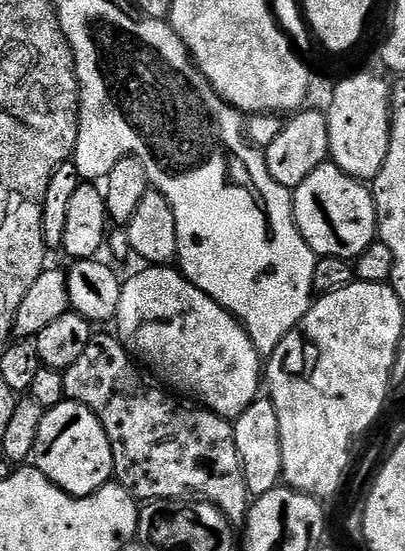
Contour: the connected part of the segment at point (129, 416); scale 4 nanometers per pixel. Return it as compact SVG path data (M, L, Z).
M95 341L88 348L84 348L84 356L80 356L80 360L76 360L76 364L72 364L72 368L68 368L64 372L64 377L67 383L74 384L74 382L78 382L76 401L80 403L81 406L87 406L87 408L98 417L100 424L104 428L104 432L108 436L108 444L112 448L114 478L116 479L117 485L126 489L133 498L142 504L154 504L150 502L178 502L181 498L199 498L202 502L211 502L211 504L219 510L217 513L221 515L223 519L226 517L230 522L238 522L238 524L245 523L246 512L252 499L250 494L246 491L246 481L242 476L242 466L234 444L233 425L227 424L221 418L215 418L214 415L205 408L185 410L182 406L173 406L173 404L161 394L161 392L163 393L161 389L158 389L159 391L149 390L149 388L146 387L145 380L138 375L138 373L140 373L139 367L135 365L130 355L122 349L121 345L113 345L114 346L109 346L106 342Z

